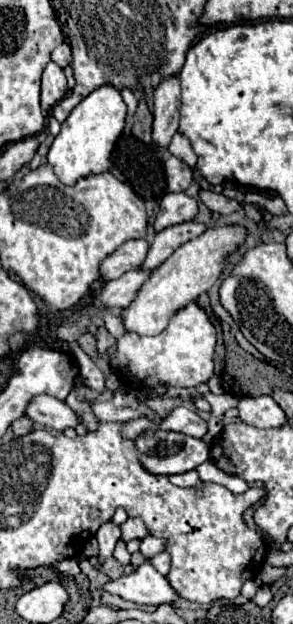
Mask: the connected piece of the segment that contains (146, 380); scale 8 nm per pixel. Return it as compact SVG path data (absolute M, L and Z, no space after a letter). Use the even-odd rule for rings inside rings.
M190 303L188 307L178 311L170 319L168 327L154 337L144 337L138 333L124 333L116 343L114 337L106 331L106 327L100 327L96 335L96 345L98 345L100 355L106 361L112 361L114 365L118 365L118 377L124 383L130 383L130 379L136 379L140 385L148 389L154 389L158 385L192 389L200 383L206 383L214 375L216 329L196 303ZM112 345L118 347L114 357L106 353L106 349Z

